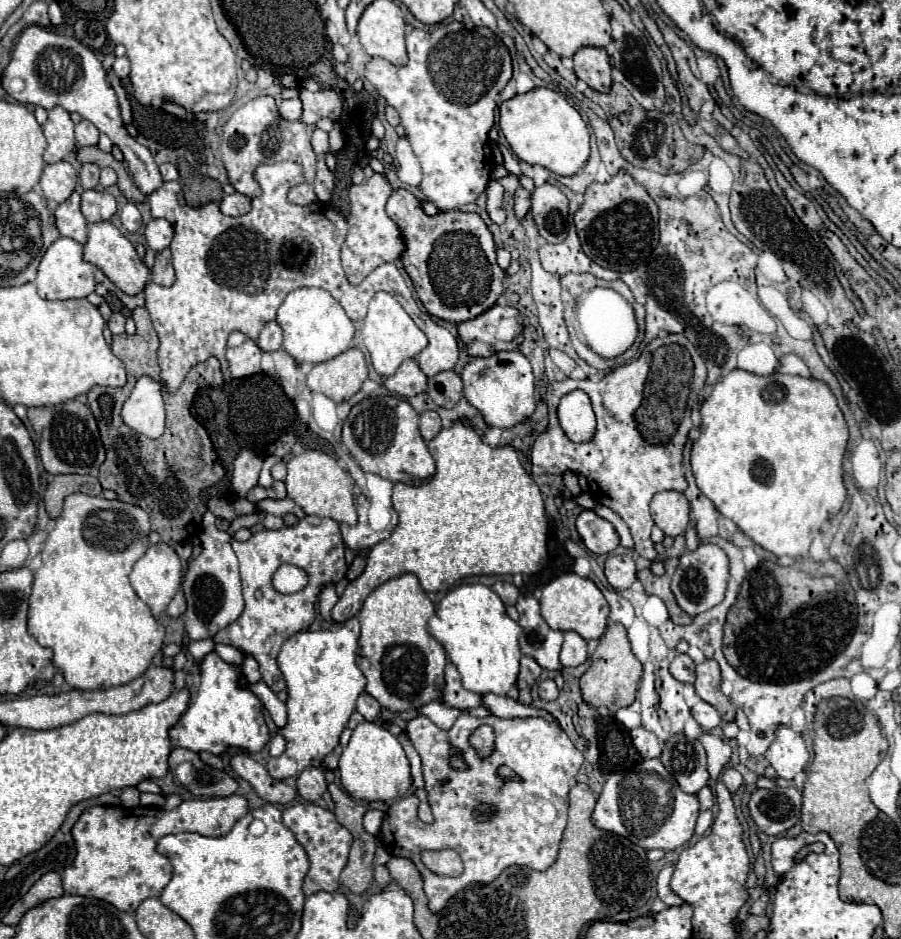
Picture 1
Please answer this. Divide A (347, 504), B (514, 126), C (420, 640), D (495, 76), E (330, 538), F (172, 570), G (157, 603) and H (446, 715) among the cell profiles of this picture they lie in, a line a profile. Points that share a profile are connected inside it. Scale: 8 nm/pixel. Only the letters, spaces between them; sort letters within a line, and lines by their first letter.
A
B
C
D
E
F G
H

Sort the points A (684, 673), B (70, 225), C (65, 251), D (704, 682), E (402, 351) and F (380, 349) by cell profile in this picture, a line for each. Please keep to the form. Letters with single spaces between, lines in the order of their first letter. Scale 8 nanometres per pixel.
A
B
C
D
E F

